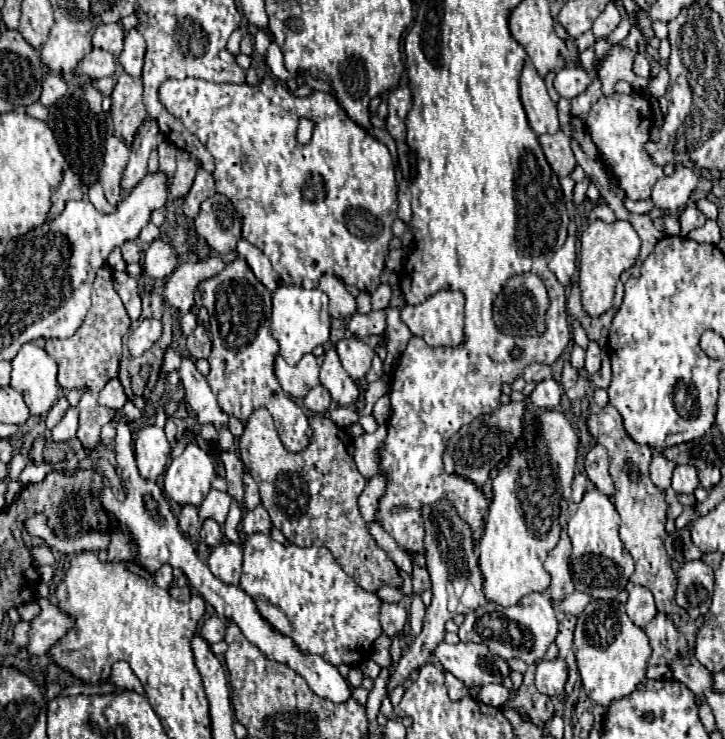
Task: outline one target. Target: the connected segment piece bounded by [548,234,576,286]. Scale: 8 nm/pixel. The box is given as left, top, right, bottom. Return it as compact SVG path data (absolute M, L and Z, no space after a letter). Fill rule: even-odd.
M570 234L568 240L564 242L564 246L560 250L556 250L554 258L550 260L548 268L556 274L556 278L568 286L574 272L576 272L576 242L574 242L574 236Z

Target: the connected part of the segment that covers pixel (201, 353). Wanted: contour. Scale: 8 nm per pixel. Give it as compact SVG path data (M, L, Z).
M198 324L198 328L188 336L188 354L198 360L198 358L208 358L210 350L212 350L212 342L210 342L204 326Z

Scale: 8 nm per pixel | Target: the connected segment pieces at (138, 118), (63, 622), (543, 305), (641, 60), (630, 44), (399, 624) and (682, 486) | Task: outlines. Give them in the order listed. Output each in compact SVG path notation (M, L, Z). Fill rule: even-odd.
M122 74L112 92L112 122L114 132L120 134L128 144L144 122L146 110L142 102L142 86L140 78L132 78L130 74Z
M40 598L40 614L32 620L30 630L30 642L28 652L34 656L48 654L48 650L62 640L68 630L74 628L74 618L60 610L56 604L52 604L48 598Z
M516 274L516 276L508 278L502 292L494 298L492 318L494 318L494 324L498 330L504 328L504 334L516 334L522 338L538 336L542 332L546 332L548 306L550 306L550 300L548 300L542 280L536 274ZM502 306L504 306L504 316L502 316Z
M636 54L634 58L634 74L636 76L642 76L642 78L650 78L650 62L644 54Z
M636 26L630 29L628 36L622 41L622 45L626 46L633 52L642 51L646 48L642 32Z
M382 604L380 608L380 624L382 624L382 632L390 638L396 638L404 626L406 626L408 614L404 610L404 606L400 604Z
M680 464L680 466L674 468L672 488L674 488L678 494L692 494L696 486L698 486L698 476L696 476L696 468L694 468L694 466Z

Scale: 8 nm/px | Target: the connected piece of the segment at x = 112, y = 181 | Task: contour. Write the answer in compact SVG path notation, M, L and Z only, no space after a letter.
M120 136L106 138L106 150L104 150L103 165L98 172L98 179L104 186L106 200L112 206L116 206L122 196L120 180L122 180L124 166L128 164L128 154L130 154L130 148Z

